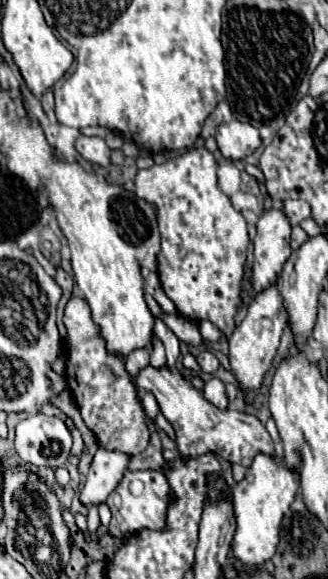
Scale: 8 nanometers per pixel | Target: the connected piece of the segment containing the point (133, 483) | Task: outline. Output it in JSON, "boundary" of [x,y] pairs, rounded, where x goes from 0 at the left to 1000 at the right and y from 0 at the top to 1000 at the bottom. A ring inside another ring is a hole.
{"boundary":[[[430,812],[430,815],[381,815],[363,839],[332,853],[326,870],[338,877],[338,905],[332,919],[338,926],[381,929],[393,922],[418,922],[418,915],[454,912],[454,915],[491,915],[503,908],[503,881],[515,881],[515,832],[497,815],[473,812]]]}

